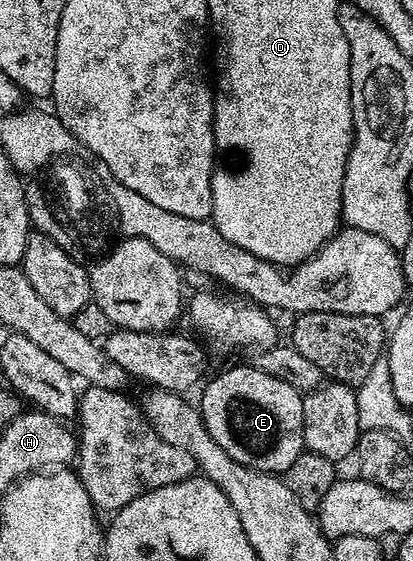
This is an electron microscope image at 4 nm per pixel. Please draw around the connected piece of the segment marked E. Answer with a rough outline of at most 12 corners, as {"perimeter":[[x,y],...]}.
{"perimeter":[[253,366],[205,381],[203,424],[229,458],[285,474],[303,393]]}

